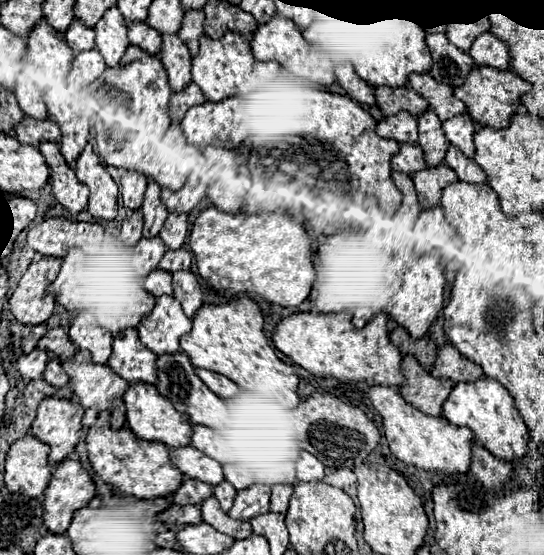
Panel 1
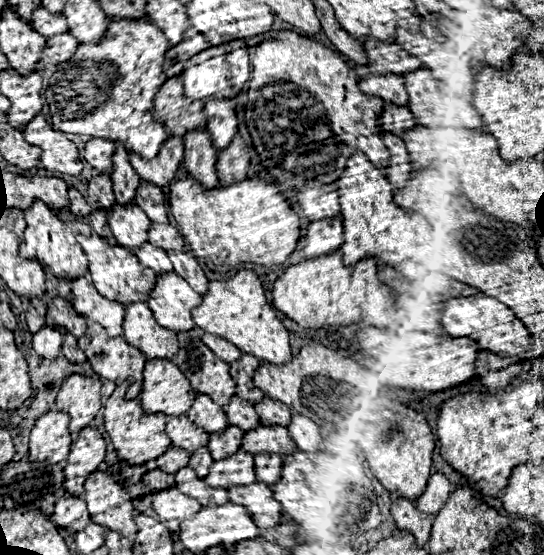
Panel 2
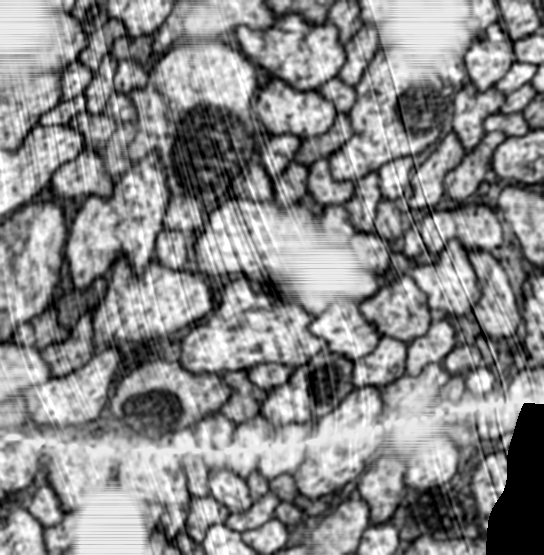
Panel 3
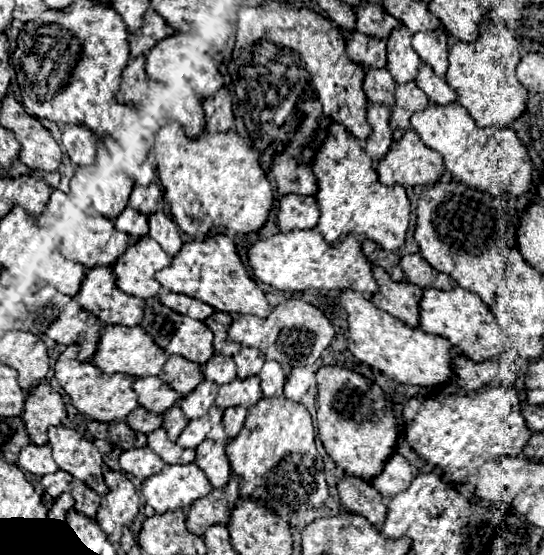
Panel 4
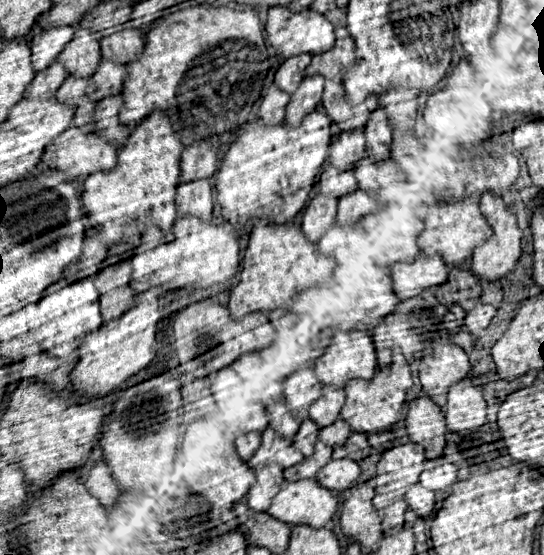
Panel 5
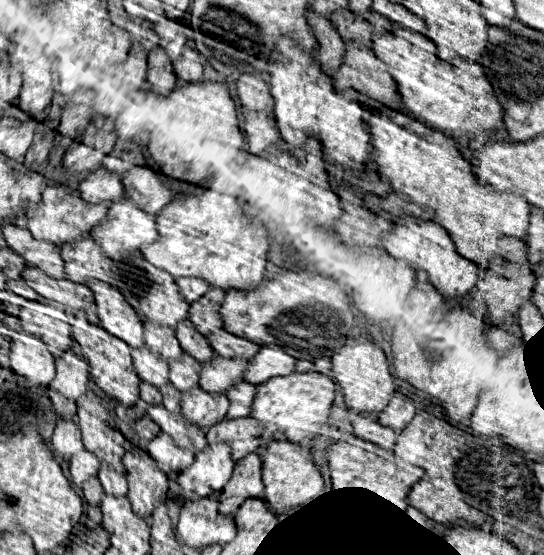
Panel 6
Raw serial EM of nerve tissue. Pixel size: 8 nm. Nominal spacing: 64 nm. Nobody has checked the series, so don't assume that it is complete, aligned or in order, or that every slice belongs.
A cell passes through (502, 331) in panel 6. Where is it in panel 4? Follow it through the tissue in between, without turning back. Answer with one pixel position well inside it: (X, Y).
(542, 418)

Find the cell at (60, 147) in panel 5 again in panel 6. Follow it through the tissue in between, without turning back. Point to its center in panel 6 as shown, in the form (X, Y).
(362, 70)

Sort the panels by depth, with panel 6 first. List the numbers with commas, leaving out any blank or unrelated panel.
6, 3, 1, 2, 4, 5

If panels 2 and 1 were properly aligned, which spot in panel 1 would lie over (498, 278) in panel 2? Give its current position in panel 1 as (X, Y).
(507, 363)

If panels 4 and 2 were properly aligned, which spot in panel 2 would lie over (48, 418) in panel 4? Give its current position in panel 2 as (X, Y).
(87, 470)

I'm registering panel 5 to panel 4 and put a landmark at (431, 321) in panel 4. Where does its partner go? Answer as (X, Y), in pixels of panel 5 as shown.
(92, 315)

